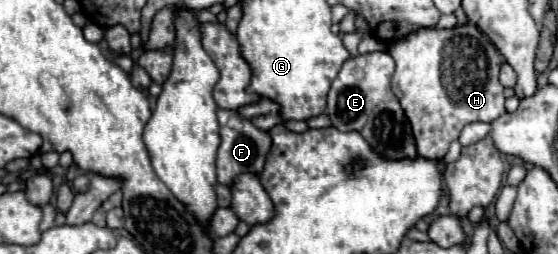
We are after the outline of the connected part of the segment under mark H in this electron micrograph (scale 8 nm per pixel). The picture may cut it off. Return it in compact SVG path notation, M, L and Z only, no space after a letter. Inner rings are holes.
M456 25L452 29L418 29L408 33L390 45L390 55L396 61L392 77L392 93L398 97L414 133L418 155L426 159L442 159L448 153L448 145L460 137L460 131L474 121L494 121L504 111L504 87L498 81L500 65L504 57L492 45L492 41L474 25Z

